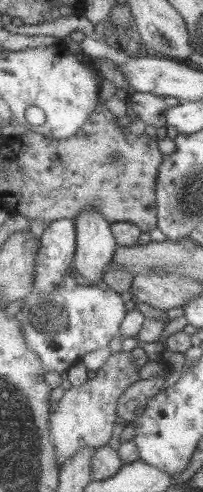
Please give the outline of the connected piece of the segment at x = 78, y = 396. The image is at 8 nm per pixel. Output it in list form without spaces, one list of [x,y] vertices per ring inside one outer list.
[[[112,352],[103,367],[95,372],[93,379],[89,378],[83,385],[65,390],[63,398],[54,404],[49,417],[50,437],[55,445],[55,460],[59,469],[79,449],[97,449],[109,444],[120,396],[131,384],[141,380],[140,369],[131,361],[130,352]]]

